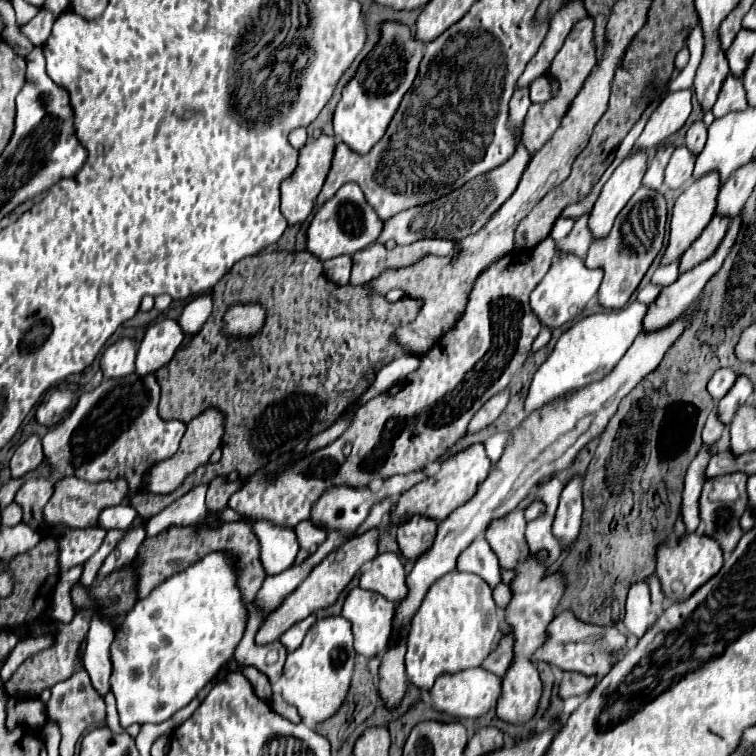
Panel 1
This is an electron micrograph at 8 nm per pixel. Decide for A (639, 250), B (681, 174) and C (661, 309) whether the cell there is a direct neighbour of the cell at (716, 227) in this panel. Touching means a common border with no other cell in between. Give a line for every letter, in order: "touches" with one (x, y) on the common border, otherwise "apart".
A: apart
B: apart
C: touches (712, 253)

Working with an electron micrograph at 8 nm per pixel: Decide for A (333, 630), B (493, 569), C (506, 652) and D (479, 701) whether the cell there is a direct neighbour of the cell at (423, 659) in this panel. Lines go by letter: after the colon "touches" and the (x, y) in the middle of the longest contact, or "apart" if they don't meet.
A: apart
B: touches (477, 575)
C: touches (492, 651)
D: touches (451, 674)

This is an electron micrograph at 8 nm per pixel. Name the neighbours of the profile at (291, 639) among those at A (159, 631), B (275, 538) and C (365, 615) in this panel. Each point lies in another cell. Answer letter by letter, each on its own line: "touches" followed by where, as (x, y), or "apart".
A: apart
B: apart
C: apart

